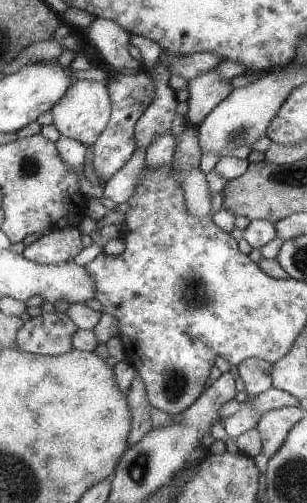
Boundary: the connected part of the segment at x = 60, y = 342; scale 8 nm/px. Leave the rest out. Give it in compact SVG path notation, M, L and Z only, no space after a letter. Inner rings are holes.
M55 311L30 318L17 332L17 346L36 355L60 355L73 349L73 333L79 330L67 314Z

